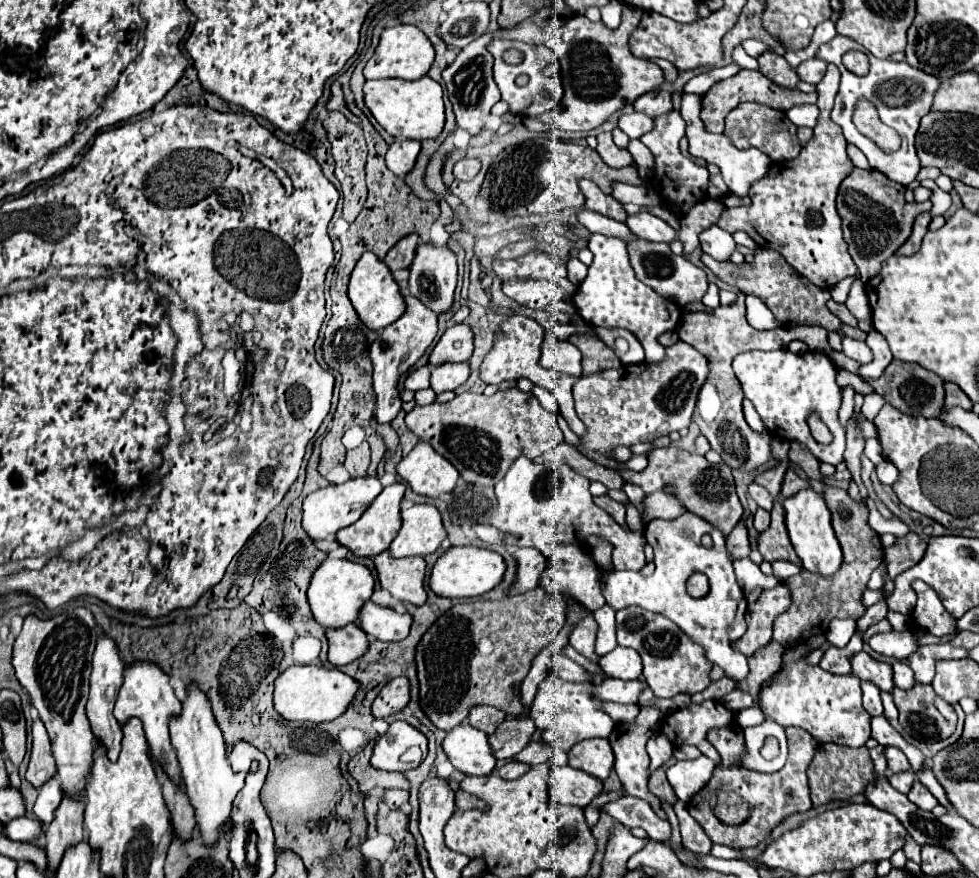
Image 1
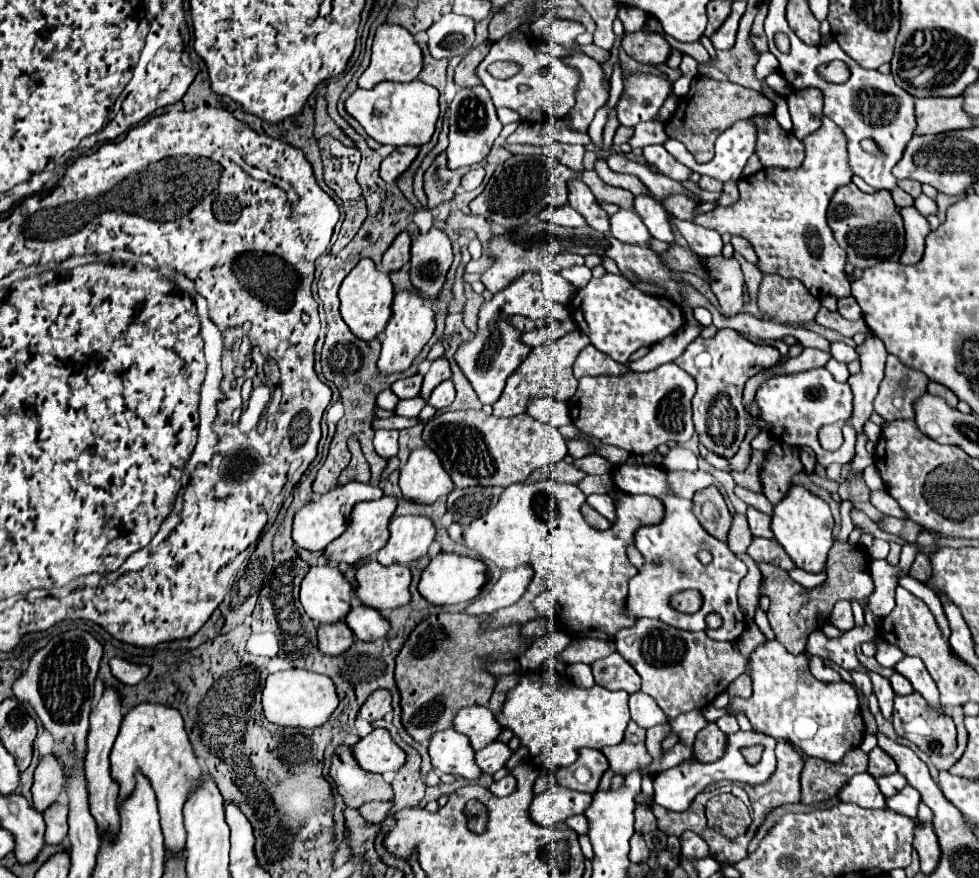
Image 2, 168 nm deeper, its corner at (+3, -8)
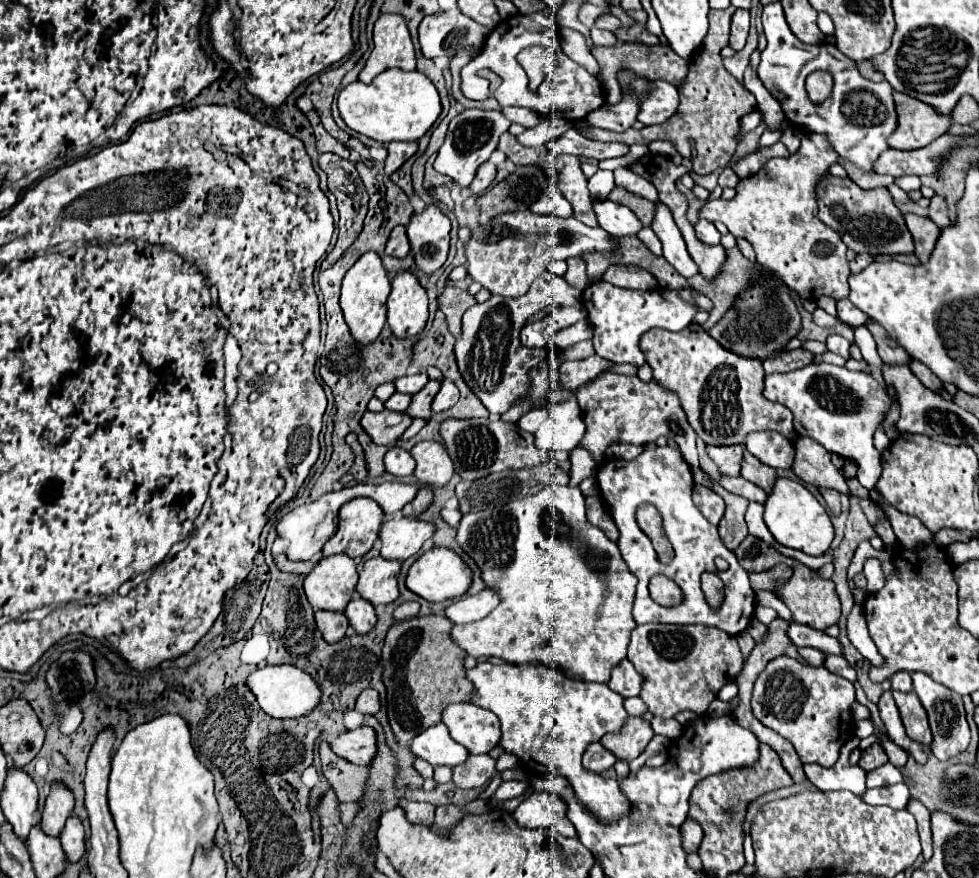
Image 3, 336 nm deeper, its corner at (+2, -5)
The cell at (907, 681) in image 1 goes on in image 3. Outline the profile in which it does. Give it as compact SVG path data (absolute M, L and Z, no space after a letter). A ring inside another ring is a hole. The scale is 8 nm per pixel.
M897 671L893 677L891 677L891 683L895 691L911 691L911 675L907 671Z

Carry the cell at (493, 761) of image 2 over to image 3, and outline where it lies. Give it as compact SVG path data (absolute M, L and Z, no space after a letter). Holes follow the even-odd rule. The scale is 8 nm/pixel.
M471 755L469 761L453 767L453 783L463 789L481 787L497 773L495 763L491 755Z

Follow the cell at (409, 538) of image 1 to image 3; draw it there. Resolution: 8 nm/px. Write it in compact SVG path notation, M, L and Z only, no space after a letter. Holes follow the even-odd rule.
M415 517L385 521L379 533L381 557L405 561L407 557L415 555L421 549L421 545L433 537L433 533L435 533L433 523Z

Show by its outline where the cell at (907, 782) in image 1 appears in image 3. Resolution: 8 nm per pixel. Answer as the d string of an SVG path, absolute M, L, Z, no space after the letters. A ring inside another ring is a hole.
M885 763L883 767L877 767L867 773L867 787L885 787L885 785L895 785L901 783L903 775L897 767L891 763Z

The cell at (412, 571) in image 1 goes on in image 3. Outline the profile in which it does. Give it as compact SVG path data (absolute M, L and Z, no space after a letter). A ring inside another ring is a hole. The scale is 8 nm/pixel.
M383 557L367 559L359 567L357 593L373 605L393 603L399 597L397 589L399 569L401 569L399 561L387 561Z

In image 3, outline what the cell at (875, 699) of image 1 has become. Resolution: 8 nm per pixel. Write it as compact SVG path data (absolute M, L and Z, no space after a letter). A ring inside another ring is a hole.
M827 655L827 657L825 657L825 667L827 667L829 671L833 671L835 675L841 675L841 677L845 677L845 679L849 679L849 681L855 681L855 679L857 679L855 667L851 667L851 665L847 663L847 659L841 657L841 655Z

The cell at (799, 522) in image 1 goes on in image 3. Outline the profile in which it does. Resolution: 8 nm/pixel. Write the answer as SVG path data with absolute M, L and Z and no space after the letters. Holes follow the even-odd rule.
M785 477L775 483L771 495L765 501L765 525L781 545L799 549L807 555L825 555L835 537L827 509L799 481Z

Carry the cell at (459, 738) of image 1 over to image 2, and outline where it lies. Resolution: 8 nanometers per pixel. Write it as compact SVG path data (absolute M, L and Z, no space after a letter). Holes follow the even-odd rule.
M454 728L432 734L428 754L432 766L444 774L462 776L466 780L478 778L482 772L474 762L474 750L466 736L460 736Z

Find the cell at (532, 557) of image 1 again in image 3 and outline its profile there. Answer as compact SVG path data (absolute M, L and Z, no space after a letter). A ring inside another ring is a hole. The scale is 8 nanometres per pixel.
M487 587L477 595L469 595L469 597L461 597L455 599L447 609L445 615L455 621L455 623L469 623L469 621L479 621L483 619L489 611L493 611L499 605L501 597L497 595L495 589Z

